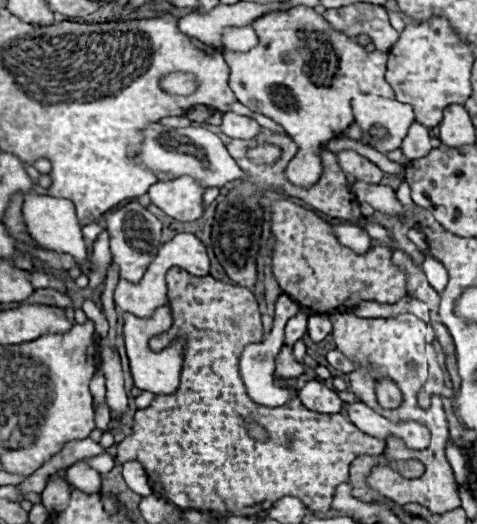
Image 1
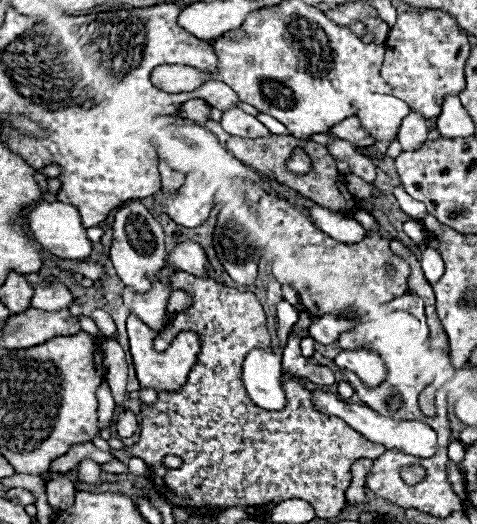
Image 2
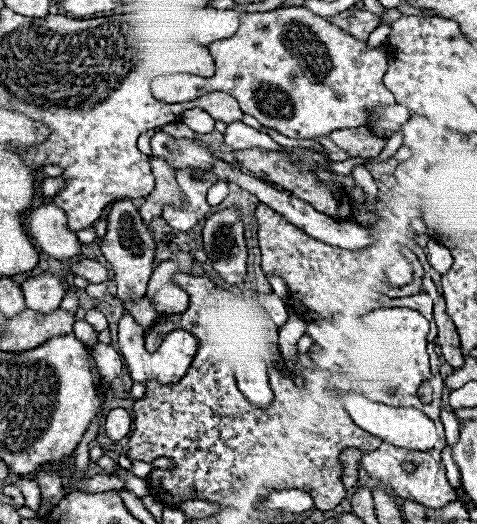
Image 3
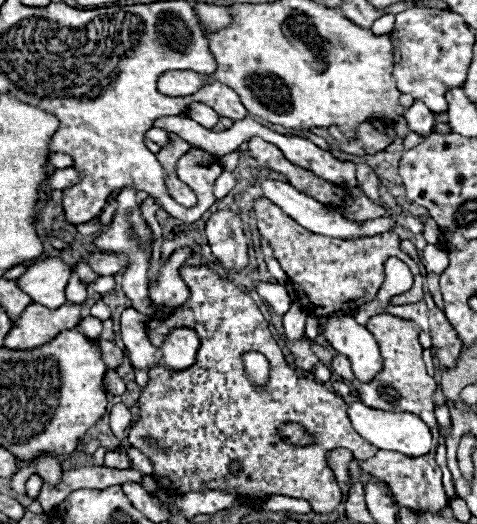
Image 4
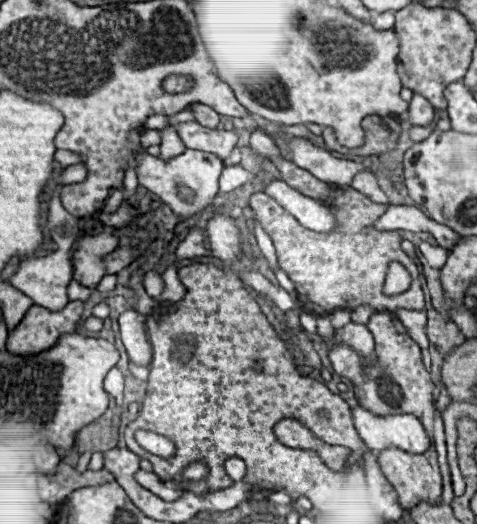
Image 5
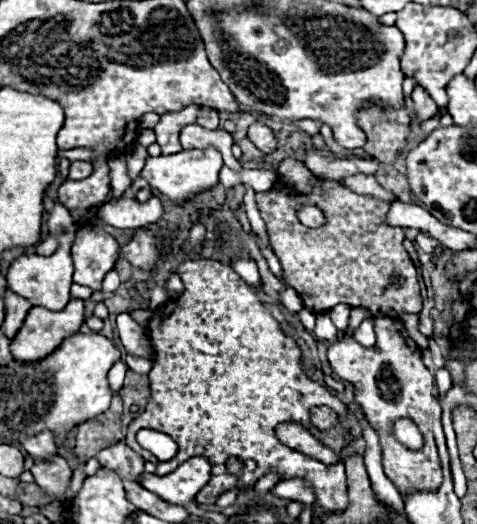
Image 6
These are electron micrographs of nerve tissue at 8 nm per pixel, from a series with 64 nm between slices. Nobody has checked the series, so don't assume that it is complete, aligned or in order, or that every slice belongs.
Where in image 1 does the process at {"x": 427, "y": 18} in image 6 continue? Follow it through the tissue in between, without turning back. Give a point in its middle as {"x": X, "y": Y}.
{"x": 430, "y": 67}

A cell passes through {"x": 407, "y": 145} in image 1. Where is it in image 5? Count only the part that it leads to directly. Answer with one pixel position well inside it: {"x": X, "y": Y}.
{"x": 422, "y": 112}

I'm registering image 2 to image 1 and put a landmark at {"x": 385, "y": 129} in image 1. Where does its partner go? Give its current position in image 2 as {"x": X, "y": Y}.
{"x": 380, "y": 125}

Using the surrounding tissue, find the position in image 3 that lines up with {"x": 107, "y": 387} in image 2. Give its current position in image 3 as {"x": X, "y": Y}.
{"x": 99, "y": 389}

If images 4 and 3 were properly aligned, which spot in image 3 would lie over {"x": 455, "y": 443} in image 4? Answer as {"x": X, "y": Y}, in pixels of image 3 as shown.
{"x": 458, "y": 437}

